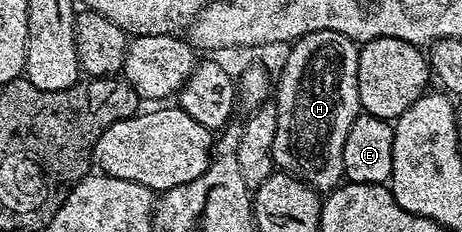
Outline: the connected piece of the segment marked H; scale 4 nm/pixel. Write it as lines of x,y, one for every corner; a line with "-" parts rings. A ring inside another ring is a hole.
312,32
299,38
289,47
286,63
278,74
278,95
272,98
276,108
276,132
271,156
279,171
291,174
307,182
319,192
329,192
343,181
342,161
344,140
348,140
348,128
358,118
358,51
359,43
340,32

